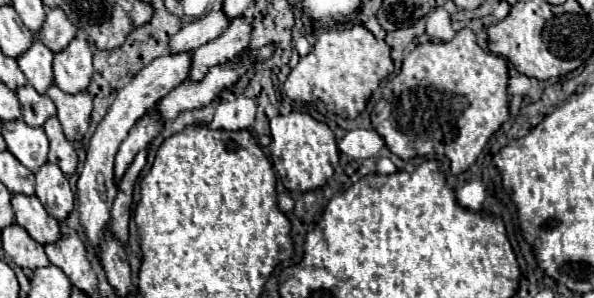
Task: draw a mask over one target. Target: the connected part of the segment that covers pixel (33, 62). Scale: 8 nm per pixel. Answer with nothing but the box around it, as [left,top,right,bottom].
[18,39,54,95]

